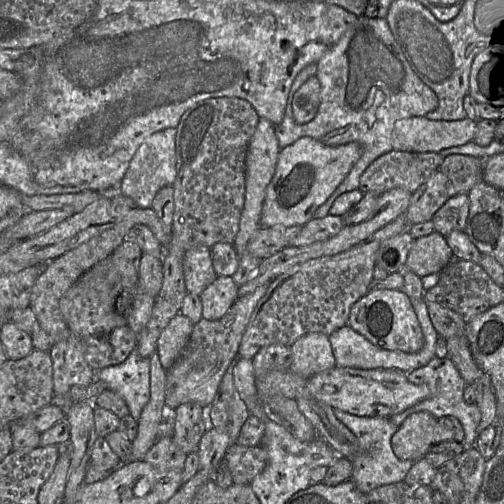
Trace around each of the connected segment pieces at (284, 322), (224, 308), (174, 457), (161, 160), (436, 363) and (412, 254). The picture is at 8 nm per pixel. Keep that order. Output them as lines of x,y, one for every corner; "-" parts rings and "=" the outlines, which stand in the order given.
402,214
349,249
307,260
276,277
269,283
250,317
241,339
239,357
253,359
263,347
272,344
292,347
298,338
307,333
319,332
330,336
349,325
352,305
370,291
380,245
408,228
405,214
=
218,275
201,294
202,317
218,320
223,317
239,298
238,285
231,276
=
165,436
146,452
144,460
152,466
161,469
184,470
186,454
180,449
173,436
=
168,128
153,133
141,144
116,192
131,198
137,207
151,208
158,191
165,186
173,186
176,176
176,129
=
435,356
427,365
408,372
407,378
413,384
427,385
431,394
427,399
420,401
405,411
390,416
390,420
397,425
401,425
408,416
421,411
431,413
436,419
443,416
455,416
461,422
464,428
465,437
464,441
462,442
464,448
476,448
481,412
475,403
468,404
464,401
463,392
467,384
452,360
449,357
439,358
=
434,230
430,235
415,240
408,254
406,268
422,278
439,274
453,257
446,237

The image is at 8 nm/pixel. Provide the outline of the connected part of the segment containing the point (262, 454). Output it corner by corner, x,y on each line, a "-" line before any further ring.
232,442
223,458
234,484
250,484
267,465
268,455
262,445
244,446

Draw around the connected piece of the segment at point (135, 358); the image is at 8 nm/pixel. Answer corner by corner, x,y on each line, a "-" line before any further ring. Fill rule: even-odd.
136,348
124,362
97,371
96,377
124,398
137,421
150,399
150,358
142,357

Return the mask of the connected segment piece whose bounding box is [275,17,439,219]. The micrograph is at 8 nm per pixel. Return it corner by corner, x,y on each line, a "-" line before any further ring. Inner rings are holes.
358,17
316,66
321,84
317,115
309,123
297,123
292,99
288,99
283,121
275,125
280,148
305,136
328,146
357,142
362,147
360,159
332,195
315,211
314,218
319,219
329,215
338,196
359,189
361,175
374,160
394,150
392,131
395,123
412,116
425,116
437,108
439,99
411,68
385,17

